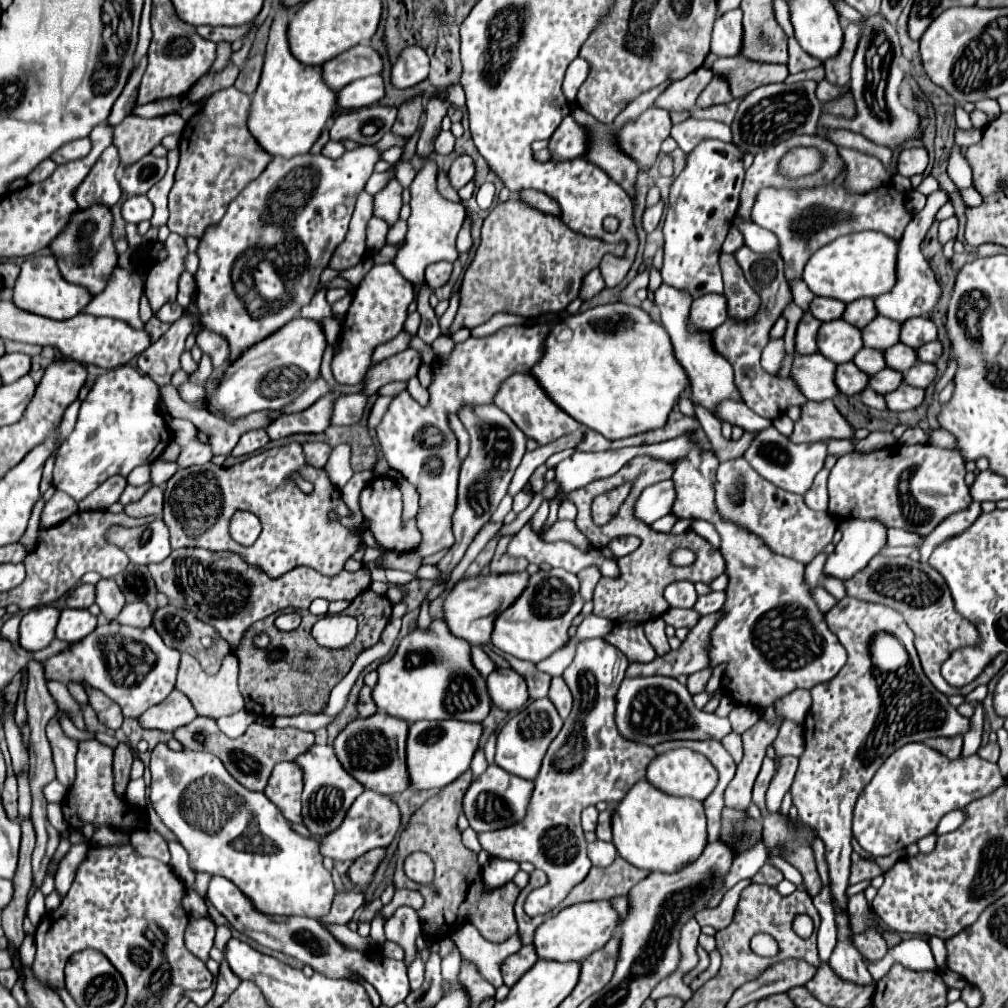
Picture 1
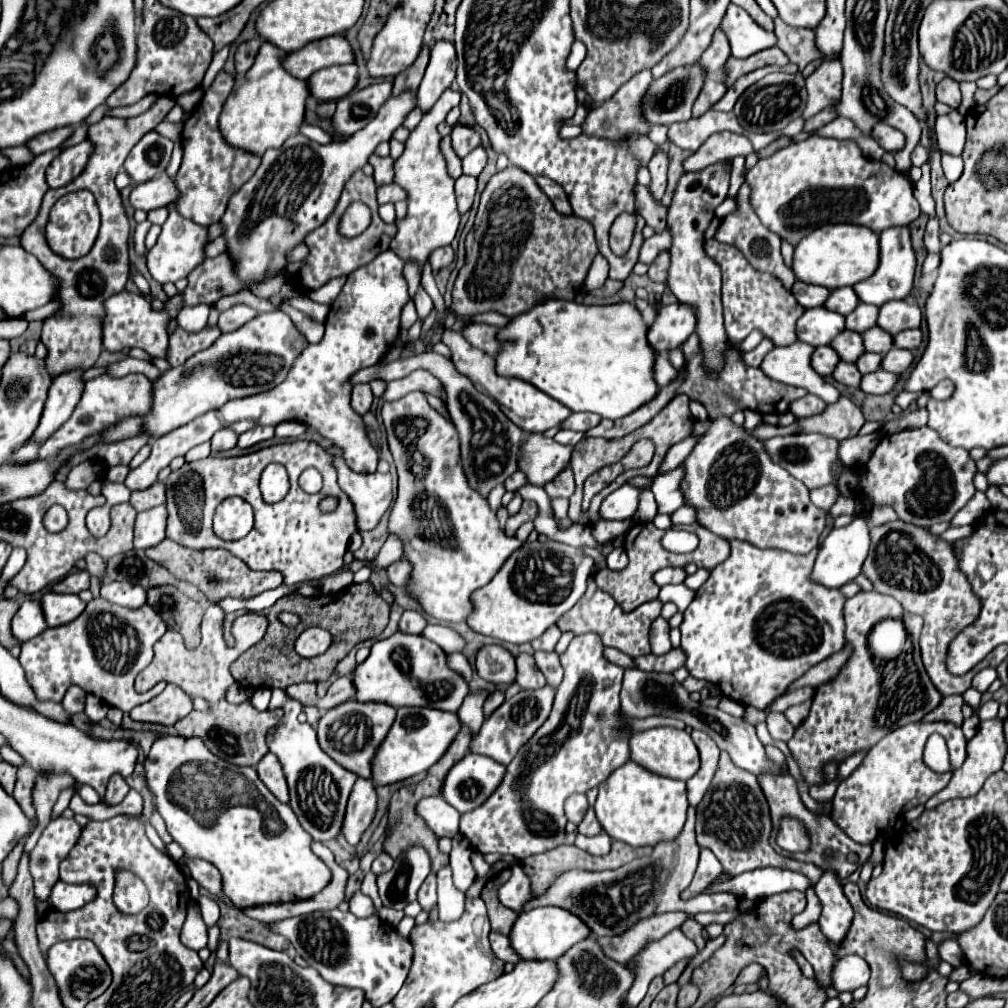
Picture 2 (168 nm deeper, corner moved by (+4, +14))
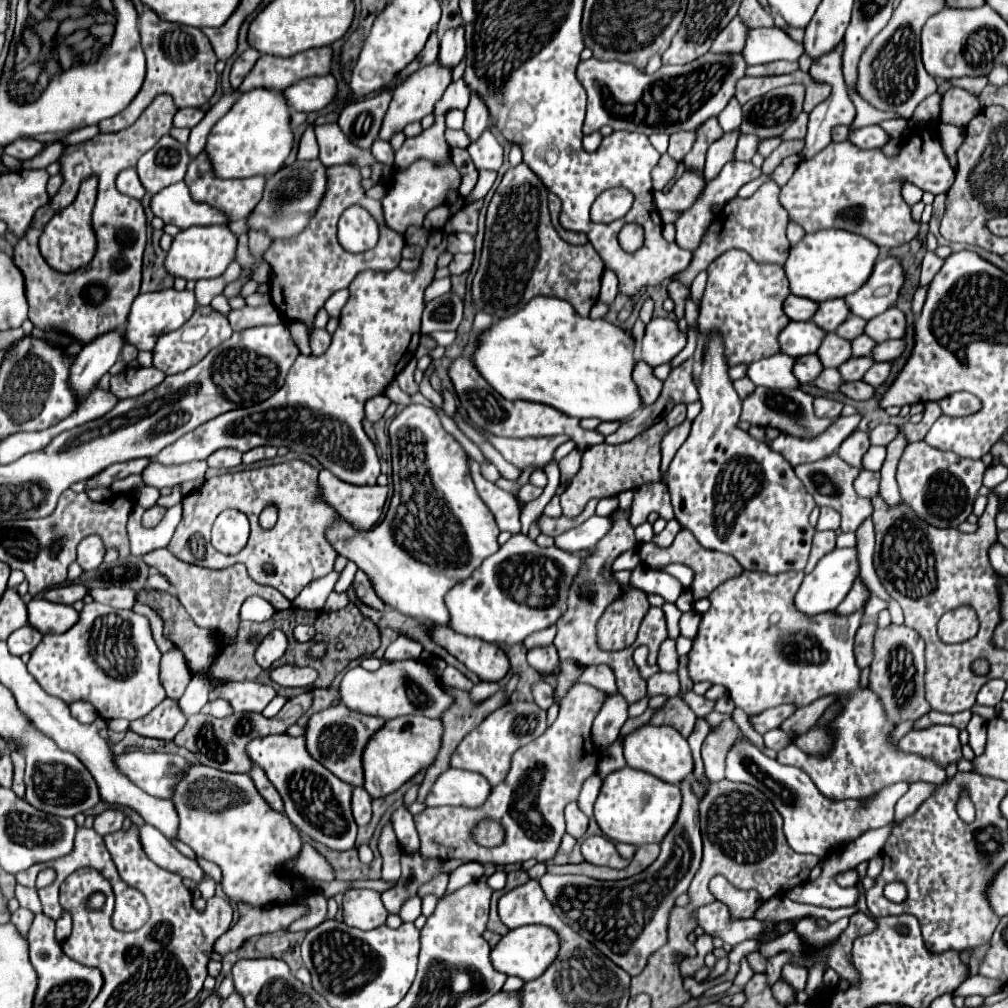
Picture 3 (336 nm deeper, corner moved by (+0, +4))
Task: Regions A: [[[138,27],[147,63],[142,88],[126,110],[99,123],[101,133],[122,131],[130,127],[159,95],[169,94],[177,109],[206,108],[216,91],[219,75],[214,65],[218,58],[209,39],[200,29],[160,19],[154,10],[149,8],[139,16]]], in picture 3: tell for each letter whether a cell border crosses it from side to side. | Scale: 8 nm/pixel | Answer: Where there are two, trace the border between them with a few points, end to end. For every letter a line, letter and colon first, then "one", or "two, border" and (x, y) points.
A: one

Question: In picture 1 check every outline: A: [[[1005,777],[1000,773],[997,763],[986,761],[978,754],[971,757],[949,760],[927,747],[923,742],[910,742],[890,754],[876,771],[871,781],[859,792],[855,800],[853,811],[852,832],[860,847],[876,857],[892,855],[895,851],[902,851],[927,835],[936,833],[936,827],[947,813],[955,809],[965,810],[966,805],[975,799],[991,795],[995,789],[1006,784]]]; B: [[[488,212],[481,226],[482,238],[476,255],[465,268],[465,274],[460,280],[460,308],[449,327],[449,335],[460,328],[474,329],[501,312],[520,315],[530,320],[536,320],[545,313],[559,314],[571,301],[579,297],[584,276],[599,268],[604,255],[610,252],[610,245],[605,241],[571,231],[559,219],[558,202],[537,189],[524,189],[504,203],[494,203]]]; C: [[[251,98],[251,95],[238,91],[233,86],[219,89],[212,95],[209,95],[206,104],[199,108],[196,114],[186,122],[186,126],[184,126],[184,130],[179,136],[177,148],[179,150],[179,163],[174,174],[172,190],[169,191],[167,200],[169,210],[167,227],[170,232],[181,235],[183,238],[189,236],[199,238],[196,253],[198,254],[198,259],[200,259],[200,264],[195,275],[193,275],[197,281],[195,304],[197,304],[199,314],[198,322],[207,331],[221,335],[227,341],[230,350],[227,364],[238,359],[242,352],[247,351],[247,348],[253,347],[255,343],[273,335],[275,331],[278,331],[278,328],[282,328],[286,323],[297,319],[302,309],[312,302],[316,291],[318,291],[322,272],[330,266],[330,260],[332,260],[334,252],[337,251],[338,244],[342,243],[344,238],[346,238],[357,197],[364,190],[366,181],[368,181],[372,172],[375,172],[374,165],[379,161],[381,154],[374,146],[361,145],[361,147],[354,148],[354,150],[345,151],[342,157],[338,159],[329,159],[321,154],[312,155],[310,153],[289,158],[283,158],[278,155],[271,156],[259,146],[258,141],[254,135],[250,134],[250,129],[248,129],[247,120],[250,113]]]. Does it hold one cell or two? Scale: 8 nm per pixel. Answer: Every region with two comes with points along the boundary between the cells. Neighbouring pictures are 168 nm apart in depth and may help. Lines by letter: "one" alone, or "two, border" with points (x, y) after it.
A: one
B: two, border (516, 197), (537, 210), (558, 216)
C: two, border (272, 156), (259, 174), (227, 205), (217, 222), (211, 224), (200, 238)

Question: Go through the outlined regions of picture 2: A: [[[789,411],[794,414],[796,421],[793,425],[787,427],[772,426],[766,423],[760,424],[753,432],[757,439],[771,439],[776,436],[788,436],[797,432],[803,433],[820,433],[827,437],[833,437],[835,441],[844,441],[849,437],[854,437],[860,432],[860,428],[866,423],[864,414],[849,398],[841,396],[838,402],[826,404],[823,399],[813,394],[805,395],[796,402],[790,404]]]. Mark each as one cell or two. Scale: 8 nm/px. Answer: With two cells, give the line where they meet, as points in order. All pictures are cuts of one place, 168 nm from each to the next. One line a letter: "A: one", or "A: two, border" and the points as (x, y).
A: two, border (828, 404), (821, 412), (796, 420)

